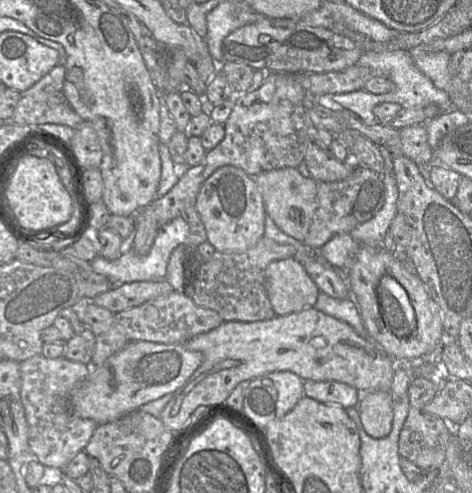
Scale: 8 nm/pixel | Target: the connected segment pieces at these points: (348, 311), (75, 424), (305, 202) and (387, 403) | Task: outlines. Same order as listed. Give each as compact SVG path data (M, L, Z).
M320 291L313 307L327 315L347 322L360 336L366 337L366 330L358 307L351 295L344 299L338 299Z
M35 355L19 363L21 400L28 424L28 441L37 460L47 467L64 469L80 451L85 450L98 424L79 417L71 405L71 393L89 374L93 364Z
M292 167L264 171L251 177L262 195L265 213L285 234L303 242L316 210L317 182Z
M365 391L357 409L368 435L379 439L386 437L390 433L394 411L392 396L389 391Z

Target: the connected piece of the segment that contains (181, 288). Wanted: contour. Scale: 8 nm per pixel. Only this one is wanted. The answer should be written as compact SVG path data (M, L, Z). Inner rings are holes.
M181 244L171 253L165 279L175 291L192 298L196 276L202 263L195 246Z

